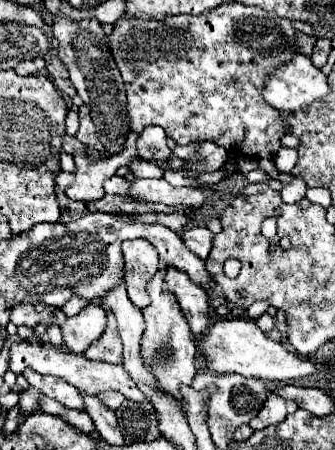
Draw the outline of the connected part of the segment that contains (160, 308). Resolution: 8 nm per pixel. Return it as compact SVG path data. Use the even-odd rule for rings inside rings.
M166 265L160 267L160 271L150 279L146 291L150 295L150 305L142 309L144 321L146 321L146 329L140 341L140 355L144 365L148 365L158 381L158 385L166 391L166 393L174 393L180 389L182 383L192 383L196 369L194 369L194 357L196 357L196 337L190 331L188 321L184 319L180 305L174 297L174 293L164 291L164 273L166 273ZM156 353L168 353L166 363L160 363L160 359L156 359Z

